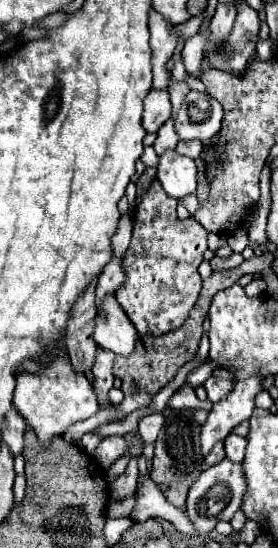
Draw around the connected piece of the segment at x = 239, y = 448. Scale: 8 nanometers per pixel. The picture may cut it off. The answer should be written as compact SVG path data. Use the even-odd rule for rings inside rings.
M231 433L227 439L225 439L225 451L227 451L227 457L235 463L241 463L243 457L245 457L245 447L247 447L247 439L245 437L239 437L235 433Z

